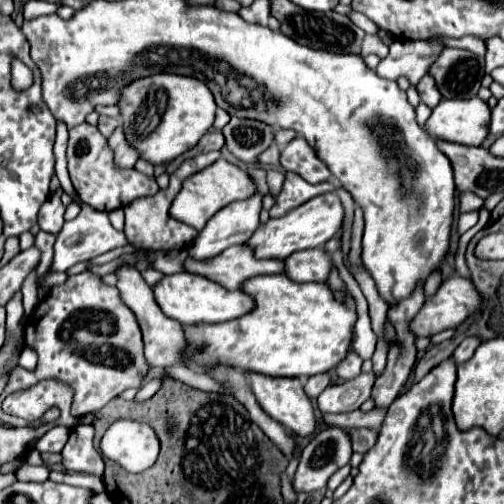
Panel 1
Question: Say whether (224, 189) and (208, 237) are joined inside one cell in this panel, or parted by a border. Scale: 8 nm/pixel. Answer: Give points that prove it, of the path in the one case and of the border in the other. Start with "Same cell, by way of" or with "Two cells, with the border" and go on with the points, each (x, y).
Two cells, with the border (198, 231), (201, 231), (207, 225), (207, 222), (217, 212), (221, 211), (221, 208), (227, 207), (237, 200), (246, 200), (258, 191)

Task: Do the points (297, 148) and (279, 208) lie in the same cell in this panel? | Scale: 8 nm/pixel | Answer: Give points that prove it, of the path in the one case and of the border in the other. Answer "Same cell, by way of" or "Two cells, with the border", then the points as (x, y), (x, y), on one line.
Two cells, with the border (284, 171), (295, 172), (295, 174), (298, 174), (303, 180), (311, 184), (320, 184), (321, 182), (333, 180)

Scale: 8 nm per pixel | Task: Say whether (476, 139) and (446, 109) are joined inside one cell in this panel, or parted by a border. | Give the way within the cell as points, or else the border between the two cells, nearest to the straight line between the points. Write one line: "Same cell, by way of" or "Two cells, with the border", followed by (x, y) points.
Same cell, by way of (462, 127)

